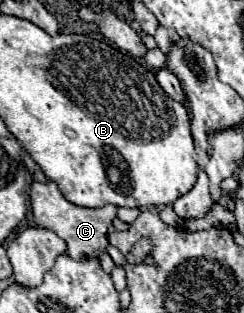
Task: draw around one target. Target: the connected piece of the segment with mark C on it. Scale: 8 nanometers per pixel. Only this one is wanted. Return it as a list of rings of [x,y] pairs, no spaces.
[[[33,182],[31,184],[31,208],[33,208],[33,222],[37,228],[53,230],[59,238],[67,244],[67,256],[73,260],[83,258],[97,258],[107,252],[109,246],[109,226],[117,214],[115,206],[103,206],[103,208],[81,208],[71,204],[63,198],[55,182]]]

